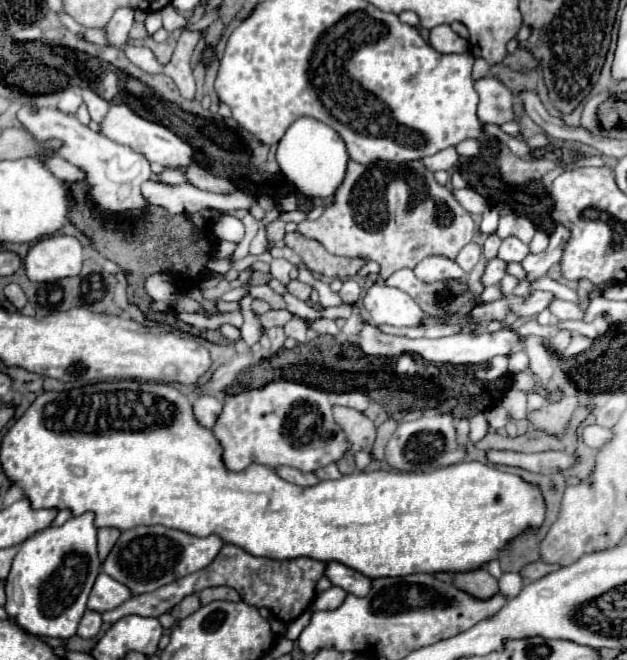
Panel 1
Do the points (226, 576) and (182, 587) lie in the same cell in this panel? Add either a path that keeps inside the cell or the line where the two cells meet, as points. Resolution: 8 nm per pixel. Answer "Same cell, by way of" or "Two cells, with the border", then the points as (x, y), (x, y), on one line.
Same cell, by way of (213, 567)

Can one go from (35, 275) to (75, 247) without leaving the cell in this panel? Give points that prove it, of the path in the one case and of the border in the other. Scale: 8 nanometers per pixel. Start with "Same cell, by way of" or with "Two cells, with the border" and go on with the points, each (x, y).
Same cell, by way of (56, 265)

